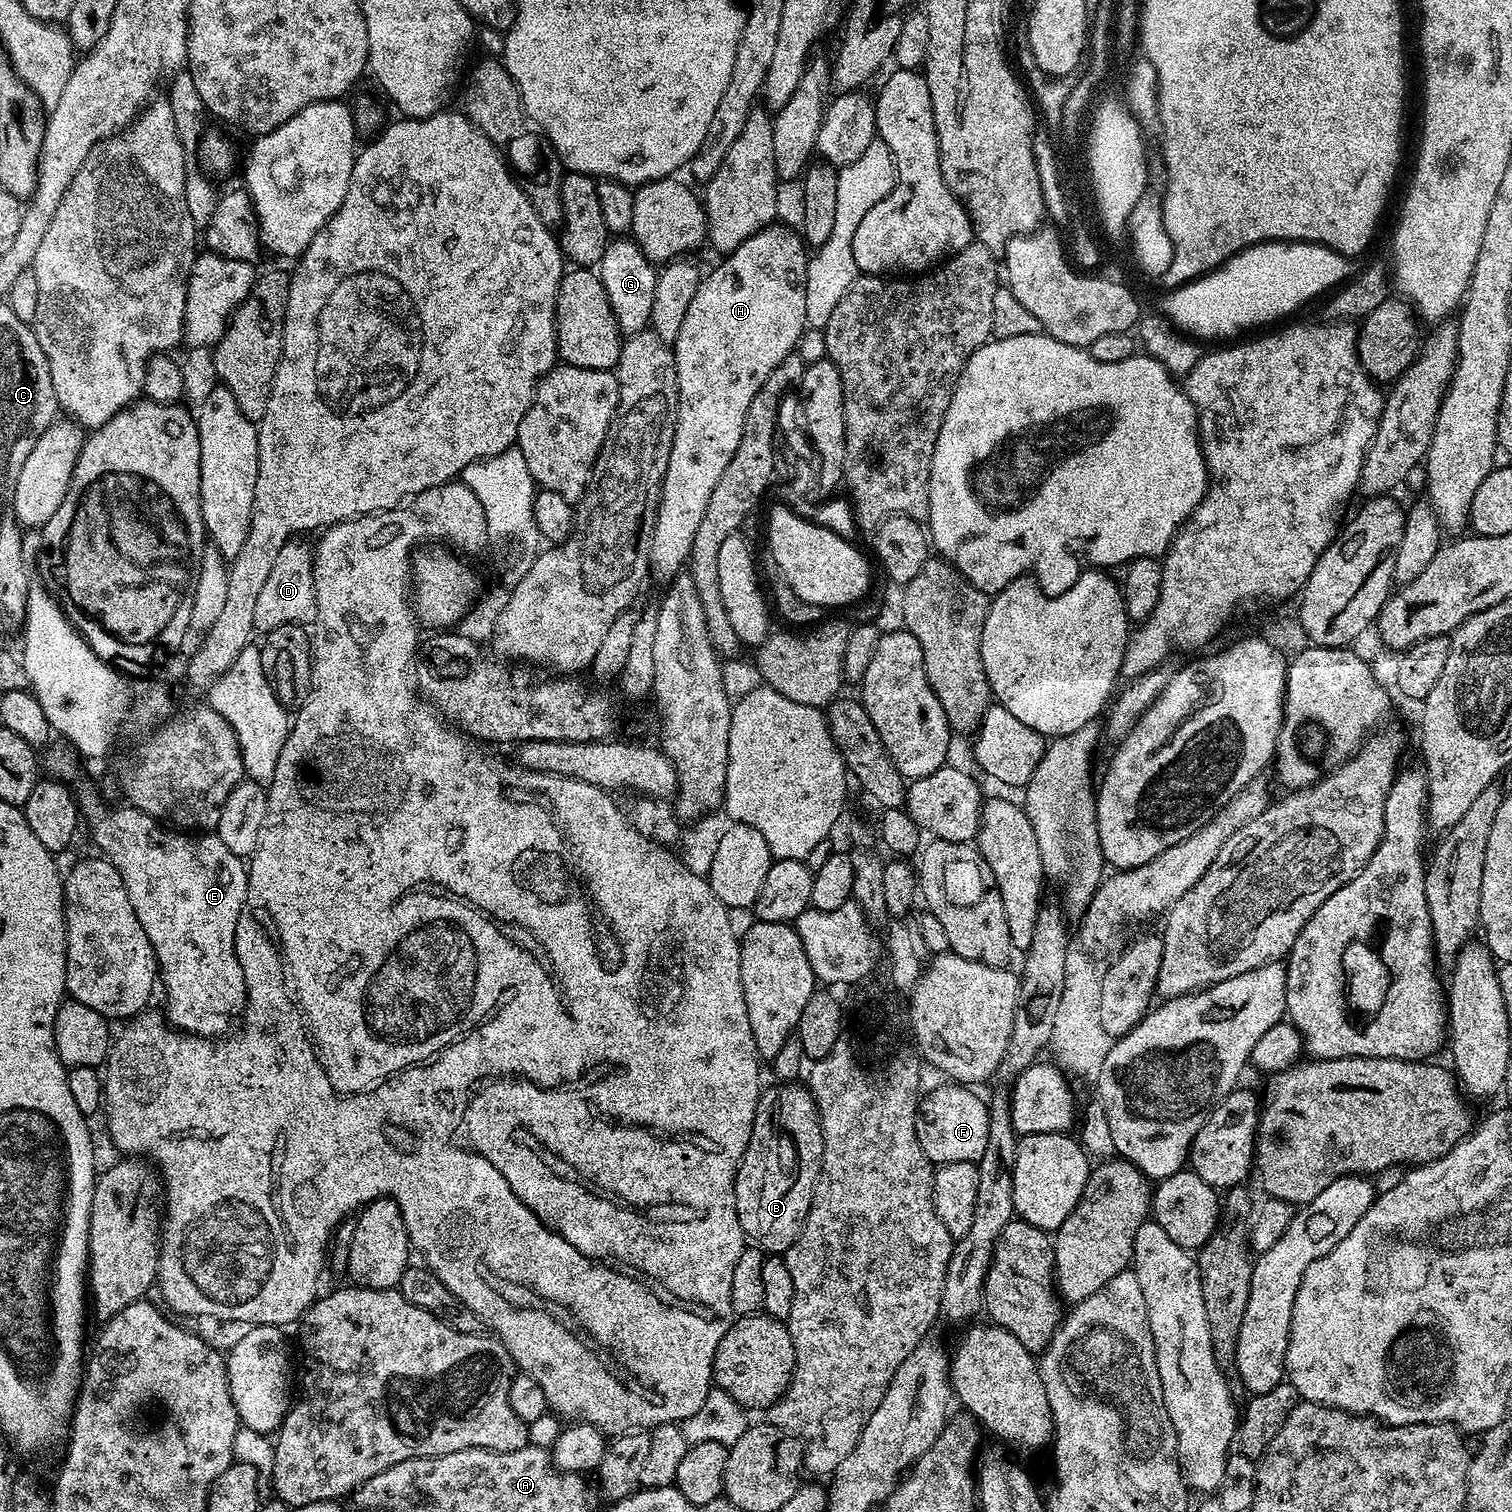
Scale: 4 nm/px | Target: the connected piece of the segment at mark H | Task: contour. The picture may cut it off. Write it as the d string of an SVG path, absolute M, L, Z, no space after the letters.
M773 222L768 227L758 230L758 234L754 234L750 238L746 238L746 242L742 242L742 246L738 246L733 252L727 253L723 257L724 260L712 273L705 275L700 281L698 290L694 294L693 300L690 302L690 310L686 310L686 318L682 321L682 330L678 330L678 338L674 345L674 351L676 354L676 393L678 394L678 402L680 403L676 407L676 429L674 430L674 442L672 443L672 449L670 450L670 462L666 466L666 474L664 475L664 481L660 487L660 505L656 511L656 521L654 522L654 530L652 531L652 545L648 551L648 566L651 575L657 576L658 579L664 580L663 582L671 581L673 578L681 575L682 569L688 563L688 555L690 550L694 546L694 533L698 530L698 525L702 523L702 514L706 514L706 506L710 502L710 494L714 494L714 486L718 486L718 478L722 478L722 470L726 470L727 464L730 462L730 458L734 458L734 450L738 450L738 442L742 442L742 426L746 422L746 410L750 410L750 401L753 400L754 394L758 394L758 386L762 386L762 382L766 382L766 378L770 378L770 370L777 368L782 361L789 359L797 351L801 336L806 329L806 278L808 277L808 261L810 259L809 253L806 251L806 245L798 235L795 227L787 228L786 225L780 224L781 222Z

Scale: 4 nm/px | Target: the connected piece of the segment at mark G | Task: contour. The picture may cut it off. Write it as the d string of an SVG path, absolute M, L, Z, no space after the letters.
M616 238L608 243L598 265L598 275L606 290L606 298L614 312L616 324L625 337L643 332L649 327L654 306L654 286L657 269L642 254L635 239Z

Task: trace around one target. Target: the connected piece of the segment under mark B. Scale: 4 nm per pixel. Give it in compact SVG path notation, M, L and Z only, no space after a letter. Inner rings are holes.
M780 1082L777 1088L765 1087L754 1114L754 1126L750 1130L750 1142L746 1146L740 1166L736 1169L736 1209L738 1222L745 1237L765 1254L783 1254L800 1237L804 1219L812 1205L812 1192L820 1176L820 1163L824 1153L824 1135L820 1125L820 1111L812 1091L800 1082ZM792 1136L792 1148L796 1151L796 1173L788 1173L788 1156L776 1139Z

